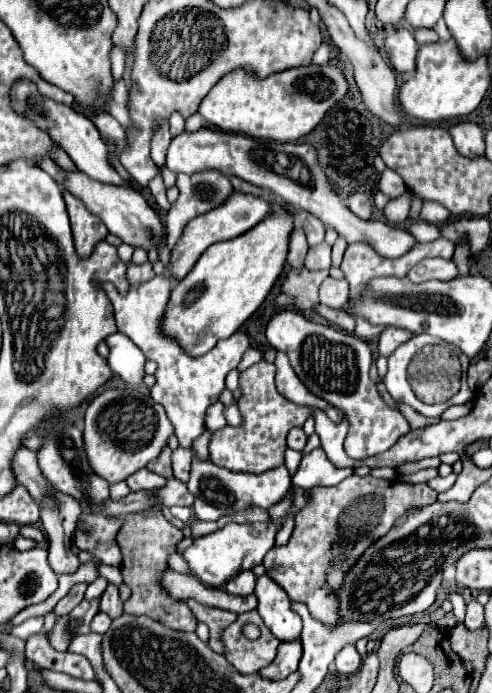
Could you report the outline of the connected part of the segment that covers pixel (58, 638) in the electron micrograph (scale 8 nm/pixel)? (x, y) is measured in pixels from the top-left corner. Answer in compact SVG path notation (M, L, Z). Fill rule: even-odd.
M99 599L83 600L69 615L59 617L53 629L47 633L51 647L55 651L67 651L73 637L89 633L89 623L97 611L99 611Z

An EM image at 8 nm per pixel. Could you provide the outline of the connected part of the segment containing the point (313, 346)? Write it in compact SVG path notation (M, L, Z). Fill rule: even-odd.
M297 311L277 313L269 321L265 335L271 347L287 353L297 377L313 395L325 399L333 407L339 407L347 413L351 421L345 439L345 449L349 457L367 459L379 455L393 447L397 439L411 429L407 419L399 413L399 409L391 409L381 399L375 383L371 381L369 369L373 365L373 357L367 341L343 329L313 323Z

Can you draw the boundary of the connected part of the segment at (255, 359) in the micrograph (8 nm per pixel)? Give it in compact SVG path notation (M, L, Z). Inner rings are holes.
M251 347L251 349L249 349L245 355L243 355L243 357L245 357L245 359L243 359L243 361L239 363L239 367L237 367L239 371L245 371L247 367L251 367L251 365L259 363L259 361L263 359L263 353L261 353L257 347Z

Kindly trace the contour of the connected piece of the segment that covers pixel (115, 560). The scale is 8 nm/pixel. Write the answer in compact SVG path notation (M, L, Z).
M81 513L75 531L75 545L77 549L93 553L107 565L121 565L121 549L117 545L117 533L121 527L121 517Z

